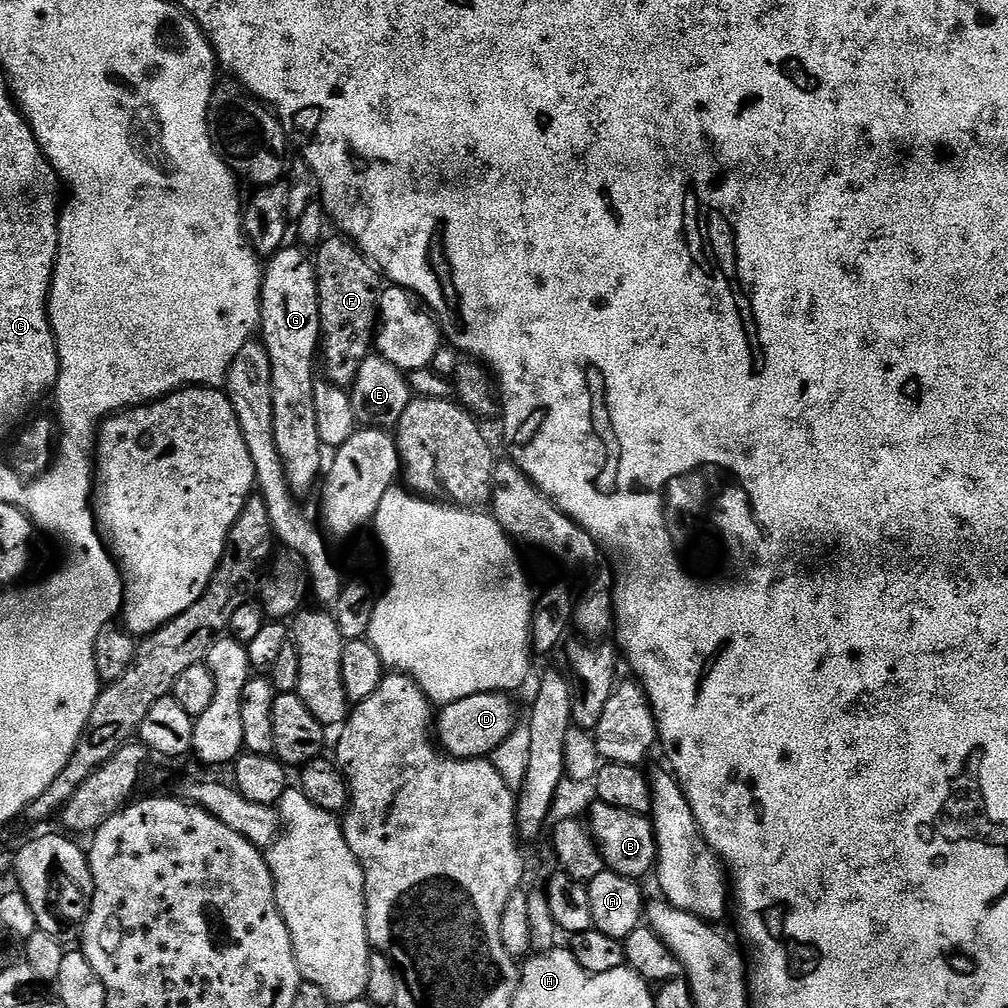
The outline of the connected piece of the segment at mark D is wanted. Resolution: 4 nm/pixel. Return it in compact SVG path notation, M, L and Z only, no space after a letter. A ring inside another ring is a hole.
M483 692L470 694L470 698L458 698L458 702L443 705L434 720L434 736L439 747L454 760L482 760L491 757L517 727L516 708L512 705L512 699L511 695L503 692Z

